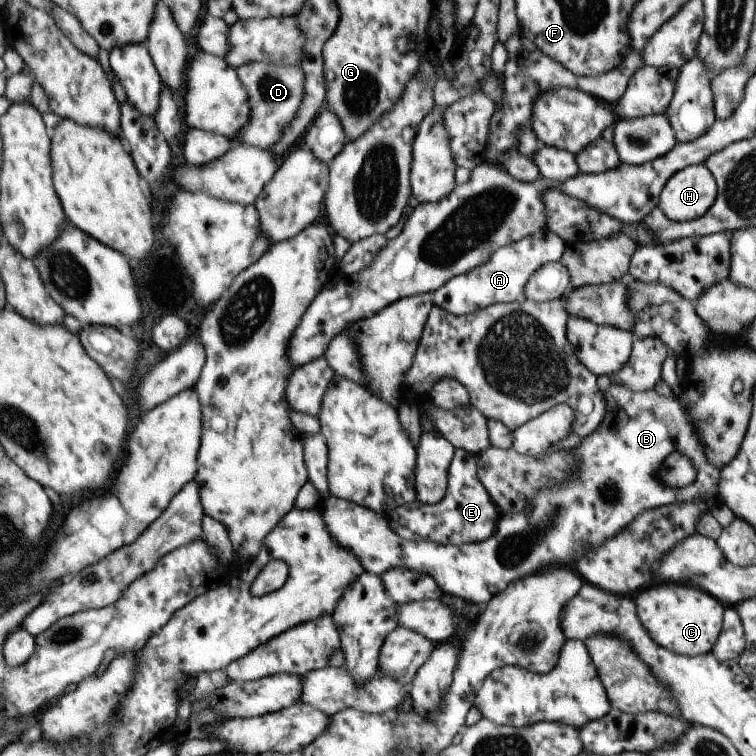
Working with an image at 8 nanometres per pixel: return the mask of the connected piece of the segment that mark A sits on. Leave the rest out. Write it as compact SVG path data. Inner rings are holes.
M543 228L493 251L489 258L463 274L454 276L430 293L434 306L439 306L447 314L470 314L491 304L522 300L523 286L527 278L542 264L559 261L567 243L550 229Z

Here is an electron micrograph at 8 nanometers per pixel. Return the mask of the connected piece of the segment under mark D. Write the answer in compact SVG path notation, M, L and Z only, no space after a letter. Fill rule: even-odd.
M248 62L234 69L247 93L249 120L235 134L232 144L256 146L265 151L281 138L285 126L295 118L303 96L303 72L300 66L279 66L273 62Z

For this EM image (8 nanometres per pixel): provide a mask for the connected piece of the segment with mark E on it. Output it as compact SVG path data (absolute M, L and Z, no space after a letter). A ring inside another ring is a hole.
M454 448L448 466L447 490L441 502L421 504L417 499L401 504L385 514L387 526L403 540L431 541L439 544L469 544L483 542L493 534L500 512L490 500L476 473L478 456Z

